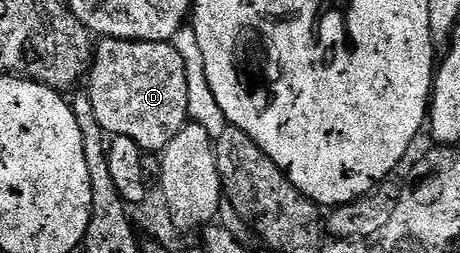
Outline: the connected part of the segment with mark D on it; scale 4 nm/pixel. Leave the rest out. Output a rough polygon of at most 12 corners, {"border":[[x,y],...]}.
{"border":[[98,40],[99,127],[160,154],[190,120],[167,41]]}

